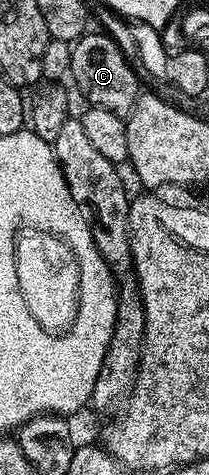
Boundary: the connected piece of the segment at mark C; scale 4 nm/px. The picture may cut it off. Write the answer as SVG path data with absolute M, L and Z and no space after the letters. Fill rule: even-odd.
M106 33L100 35L83 34L71 46L71 65L69 78L74 78L78 91L87 100L89 106L108 109L108 113L116 113L123 117L130 114L140 94L138 75L130 68L131 60Z

